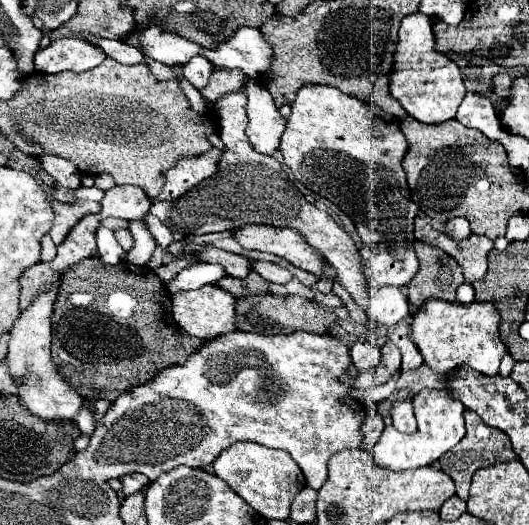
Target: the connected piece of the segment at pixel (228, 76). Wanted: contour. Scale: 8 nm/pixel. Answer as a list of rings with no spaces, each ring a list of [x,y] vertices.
[[[240,69],[234,71],[214,71],[210,77],[210,83],[202,89],[202,95],[206,101],[214,103],[220,95],[230,91],[240,91],[246,83],[246,73]]]

